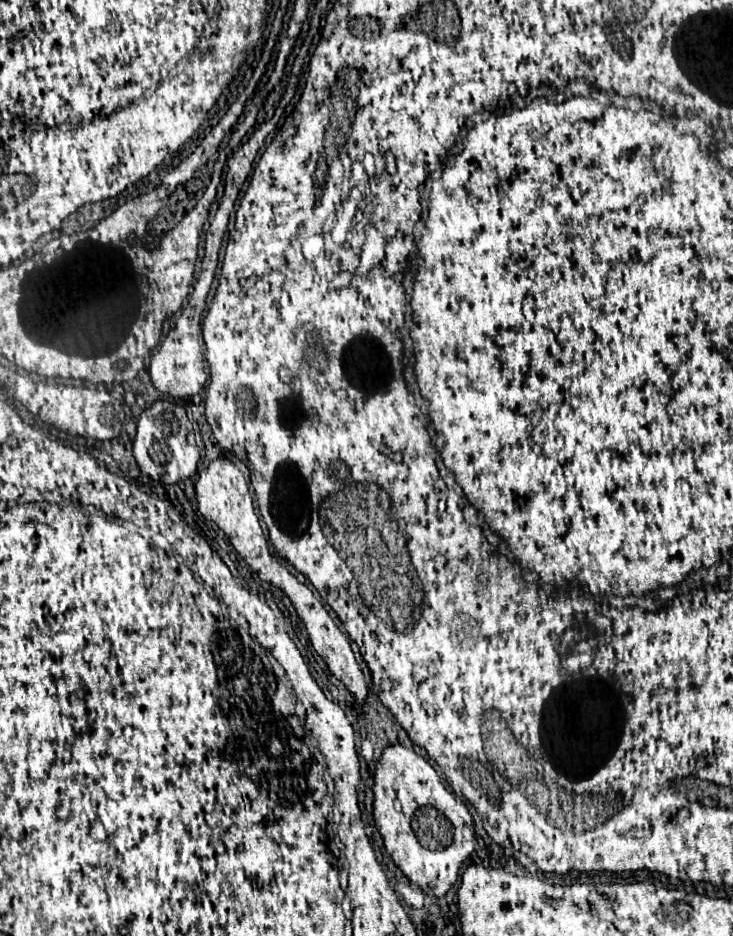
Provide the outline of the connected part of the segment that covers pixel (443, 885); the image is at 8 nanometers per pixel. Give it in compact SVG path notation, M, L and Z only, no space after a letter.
M390 745L382 751L376 771L374 771L374 823L384 839L384 847L392 861L400 867L400 871L410 879L412 885L422 887L424 893L432 893L434 897L444 897L446 891L458 879L458 869L466 857L476 851L474 825L468 809L456 801L456 797L442 785L434 767L420 757L414 749L404 745Z

